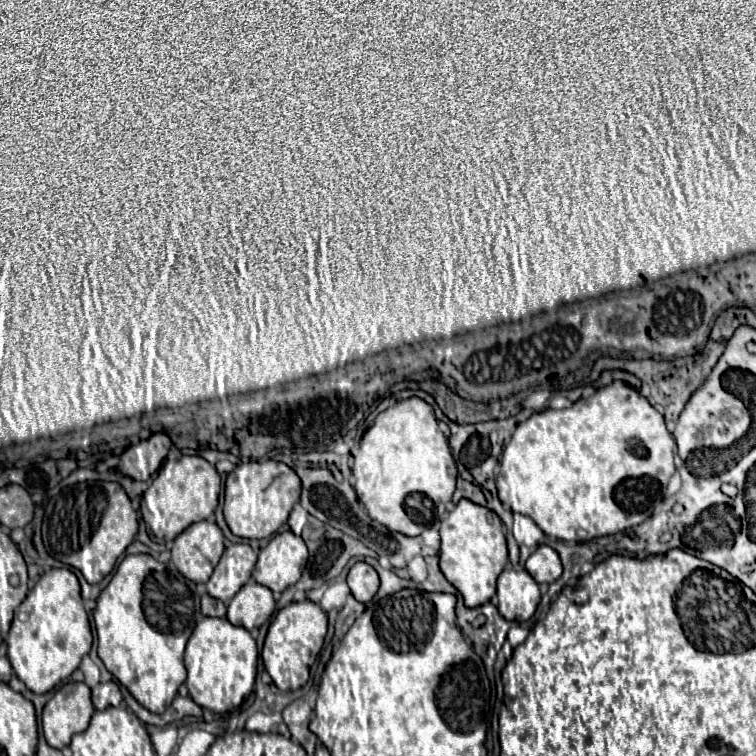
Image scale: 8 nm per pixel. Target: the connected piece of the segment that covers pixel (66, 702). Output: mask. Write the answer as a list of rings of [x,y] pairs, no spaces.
[[[66,682],[44,706],[42,730],[46,742],[58,750],[68,746],[72,734],[88,728],[92,714],[90,688],[84,682]]]

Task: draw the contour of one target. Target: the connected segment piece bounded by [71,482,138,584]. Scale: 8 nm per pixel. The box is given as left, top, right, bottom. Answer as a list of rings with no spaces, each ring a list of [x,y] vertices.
[[[88,482],[86,486],[88,486],[88,496],[90,496],[88,498],[88,518],[90,522],[92,518],[100,518],[100,522],[94,534],[90,536],[90,542],[82,546],[78,552],[80,564],[71,567],[78,568],[90,584],[96,584],[96,582],[102,582],[102,578],[112,572],[118,556],[134,540],[134,534],[138,532],[138,514],[132,508],[130,498],[126,496],[124,488],[118,482]]]

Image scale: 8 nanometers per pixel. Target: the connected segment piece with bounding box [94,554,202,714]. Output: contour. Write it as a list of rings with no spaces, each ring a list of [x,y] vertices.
[[[126,554],[124,560],[118,564],[110,584],[100,592],[94,610],[94,624],[98,632],[98,656],[104,662],[106,670],[112,672],[122,686],[130,690],[130,694],[150,712],[160,714],[168,704],[172,704],[174,696],[178,694],[180,684],[186,680],[186,668],[182,662],[184,646],[194,630],[194,626],[202,620],[200,614],[200,600],[192,600],[192,594],[180,594],[178,606],[176,602],[168,602],[168,616],[166,610],[160,610],[160,604],[156,604],[152,614],[148,614],[148,608],[144,608],[144,580],[148,576],[148,564],[152,564],[148,554]]]

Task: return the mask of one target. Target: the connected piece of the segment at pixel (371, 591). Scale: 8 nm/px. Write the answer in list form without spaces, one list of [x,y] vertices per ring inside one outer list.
[[[356,562],[348,572],[348,586],[358,602],[370,602],[380,586],[378,572],[366,562]]]

